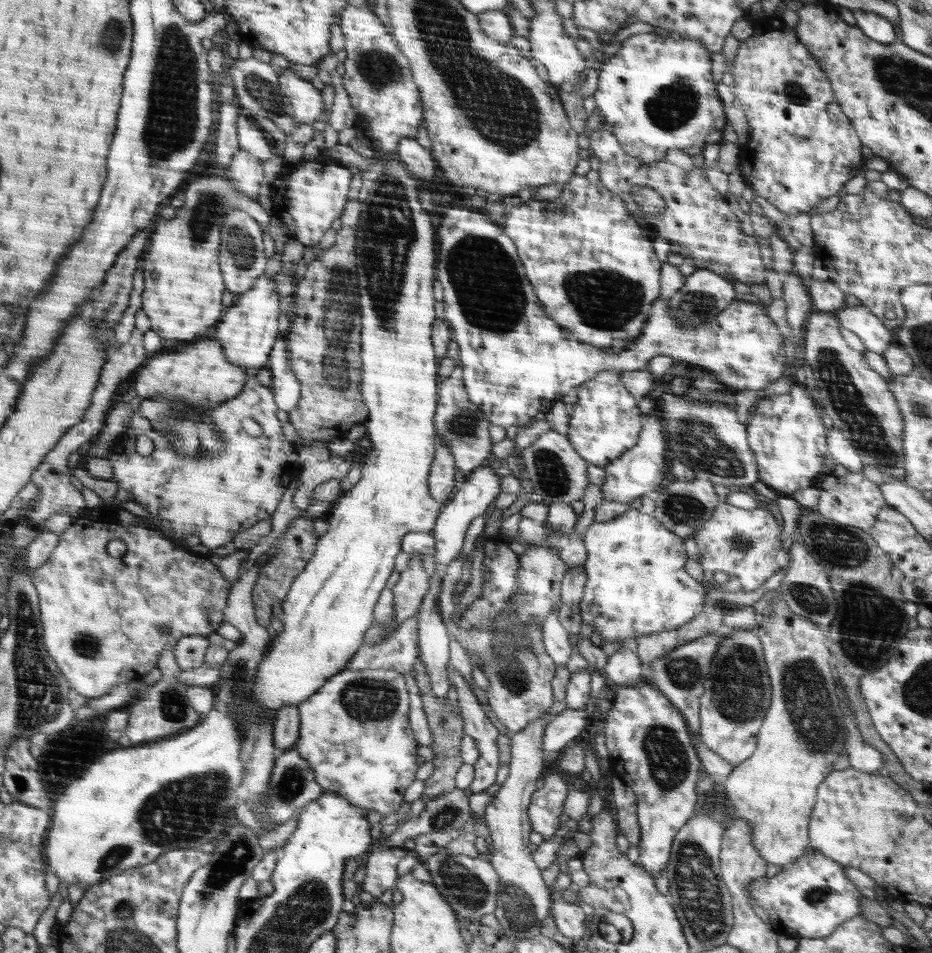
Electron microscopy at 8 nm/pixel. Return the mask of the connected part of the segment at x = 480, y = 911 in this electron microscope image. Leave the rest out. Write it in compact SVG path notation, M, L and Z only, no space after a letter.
M445 848L423 861L432 876L431 884L442 892L442 896L460 914L463 920L476 923L482 916L492 914L496 906L496 892L498 889L499 873L490 862L479 857L464 854L454 854Z

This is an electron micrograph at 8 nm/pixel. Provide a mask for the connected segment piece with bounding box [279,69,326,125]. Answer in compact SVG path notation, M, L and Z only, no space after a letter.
M286 70L279 74L281 92L289 98L294 120L298 125L312 124L324 110L325 102L320 96L320 86L296 76L294 71Z

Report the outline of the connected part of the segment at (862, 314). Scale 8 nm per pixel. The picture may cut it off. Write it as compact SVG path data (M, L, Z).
M846 305L836 315L841 326L860 337L866 351L882 355L888 346L897 343L895 329L884 326L864 305Z

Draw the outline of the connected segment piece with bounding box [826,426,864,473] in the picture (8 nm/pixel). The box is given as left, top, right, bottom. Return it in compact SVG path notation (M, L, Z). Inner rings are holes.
M832 427L826 432L827 452L832 456L835 464L840 464L852 473L860 473L863 469L861 454L855 446L840 432L840 429Z

